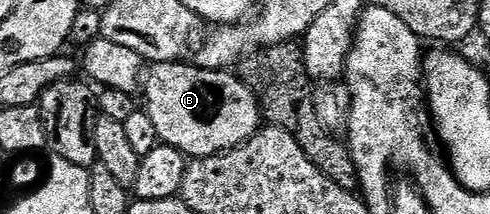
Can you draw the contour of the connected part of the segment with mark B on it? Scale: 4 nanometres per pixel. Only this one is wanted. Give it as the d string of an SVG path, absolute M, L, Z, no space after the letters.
M172 60L163 64L151 63L142 73L140 100L141 96L146 103L143 105L148 118L152 118L152 123L156 125L159 141L172 146L187 158L218 156L221 152L238 148L251 140L264 124L254 91L230 70L213 72L207 68L199 68L193 62Z

